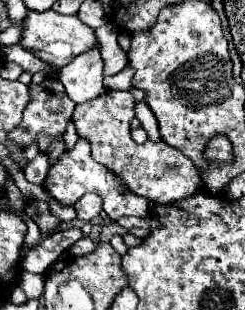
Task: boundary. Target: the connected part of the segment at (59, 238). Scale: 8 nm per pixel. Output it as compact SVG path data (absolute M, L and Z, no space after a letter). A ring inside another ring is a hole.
M68 227L68 229L60 229L50 233L32 253L34 257L26 257L22 261L22 269L30 271L30 273L40 273L44 275L44 271L68 249L72 247L78 239L82 239L82 231L76 227Z

